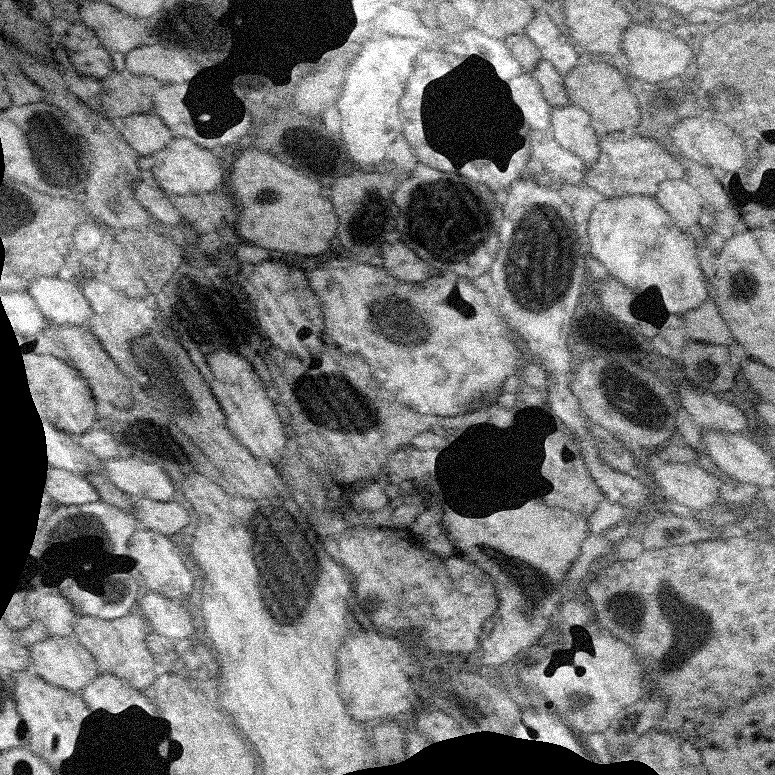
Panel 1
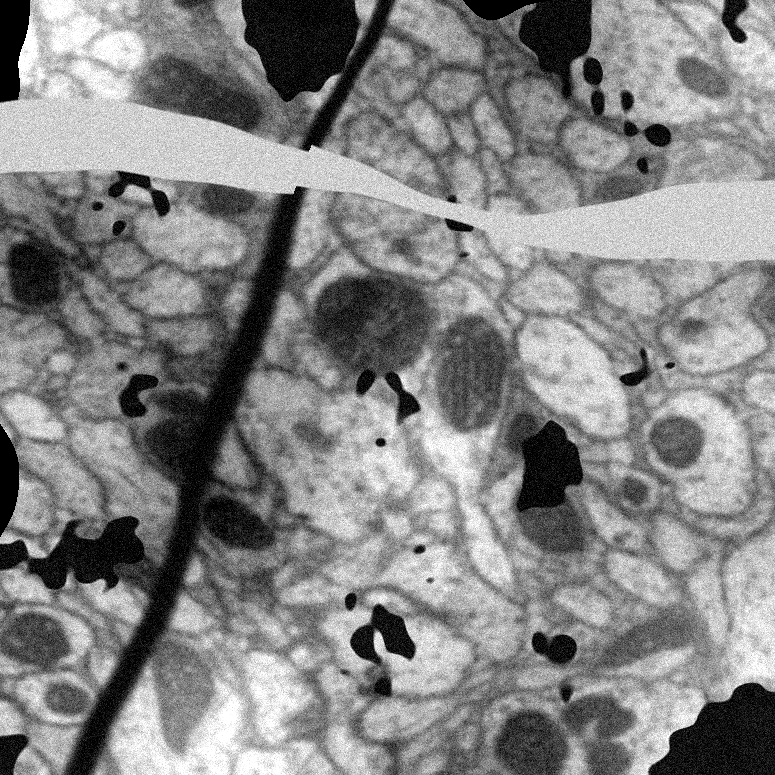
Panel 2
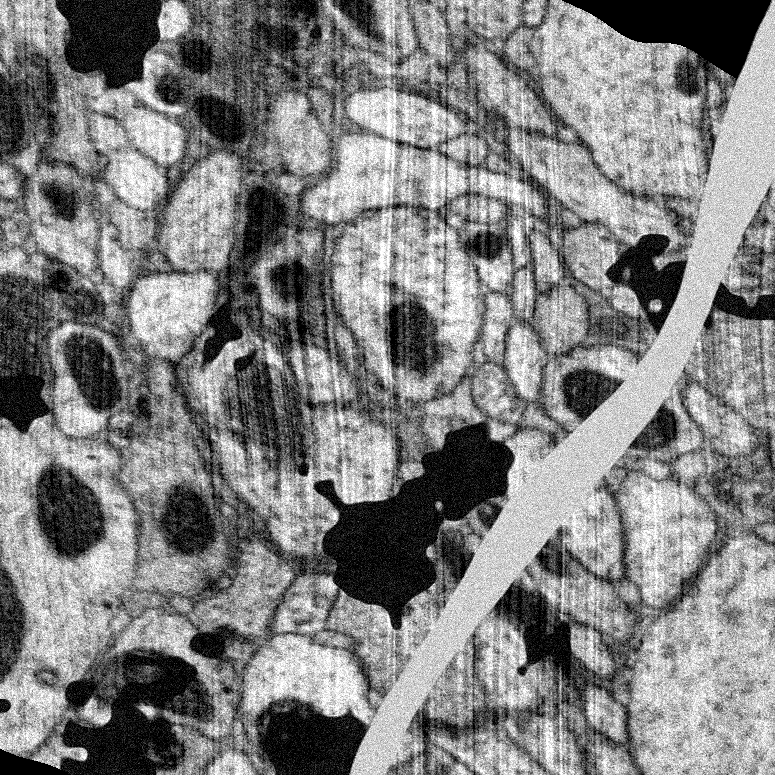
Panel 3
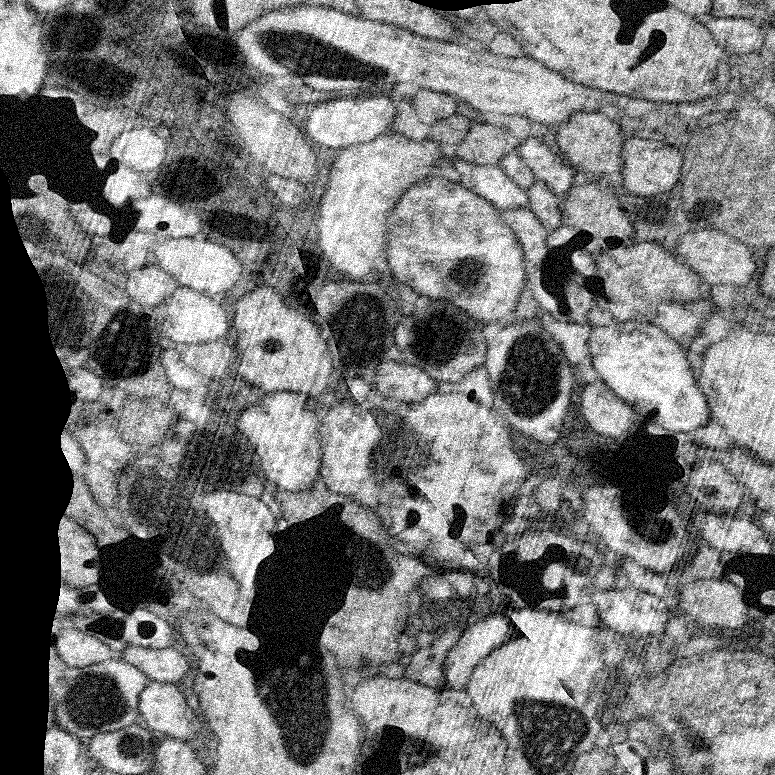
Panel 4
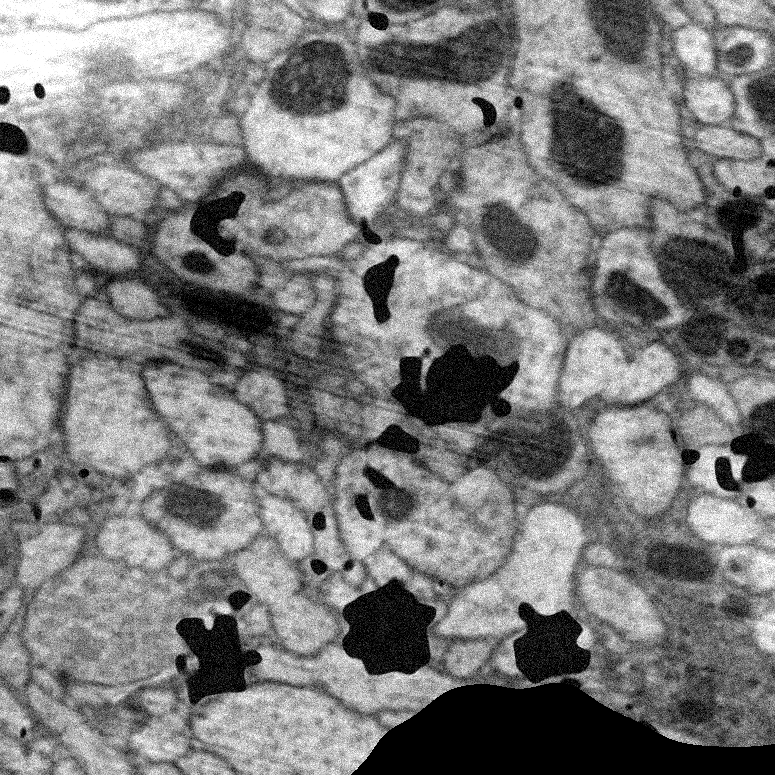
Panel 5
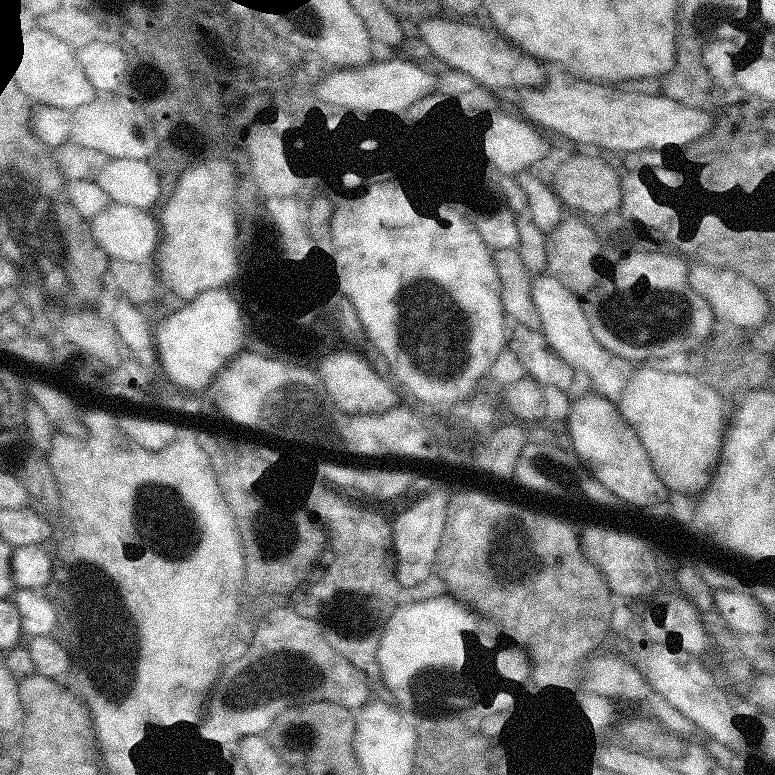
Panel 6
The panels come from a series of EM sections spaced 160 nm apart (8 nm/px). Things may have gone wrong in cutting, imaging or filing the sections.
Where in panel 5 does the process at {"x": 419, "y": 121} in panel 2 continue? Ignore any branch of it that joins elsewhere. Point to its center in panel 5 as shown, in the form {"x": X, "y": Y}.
{"x": 387, "y": 572}

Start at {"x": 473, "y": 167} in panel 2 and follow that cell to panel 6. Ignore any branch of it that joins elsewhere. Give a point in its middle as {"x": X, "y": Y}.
{"x": 516, "y": 293}

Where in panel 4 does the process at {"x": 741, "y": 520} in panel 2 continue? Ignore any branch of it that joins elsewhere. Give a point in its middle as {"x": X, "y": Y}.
{"x": 768, "y": 483}

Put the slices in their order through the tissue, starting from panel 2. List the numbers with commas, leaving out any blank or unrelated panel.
2, 1, 4, 5, 3, 6

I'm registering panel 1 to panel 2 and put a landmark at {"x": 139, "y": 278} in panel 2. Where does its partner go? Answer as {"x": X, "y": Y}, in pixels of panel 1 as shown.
{"x": 159, "y": 155}

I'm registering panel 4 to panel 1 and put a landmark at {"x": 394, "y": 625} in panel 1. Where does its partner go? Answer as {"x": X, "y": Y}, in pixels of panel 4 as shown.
{"x": 414, "y": 771}

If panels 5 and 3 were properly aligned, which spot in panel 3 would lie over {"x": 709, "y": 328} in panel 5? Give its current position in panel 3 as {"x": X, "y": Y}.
{"x": 82, "y": 315}

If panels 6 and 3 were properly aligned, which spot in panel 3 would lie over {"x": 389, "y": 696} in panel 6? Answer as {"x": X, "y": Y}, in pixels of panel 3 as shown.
{"x": 246, "y": 727}

